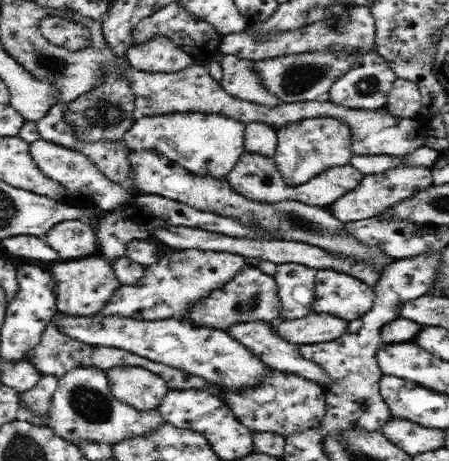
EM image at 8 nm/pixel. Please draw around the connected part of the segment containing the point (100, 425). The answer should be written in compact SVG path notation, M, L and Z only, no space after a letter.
M96 366L70 370L57 379L51 404L51 422L57 435L65 440L92 440L116 443L129 435L143 434L164 421L157 408L141 409L113 394L109 386L107 370Z

